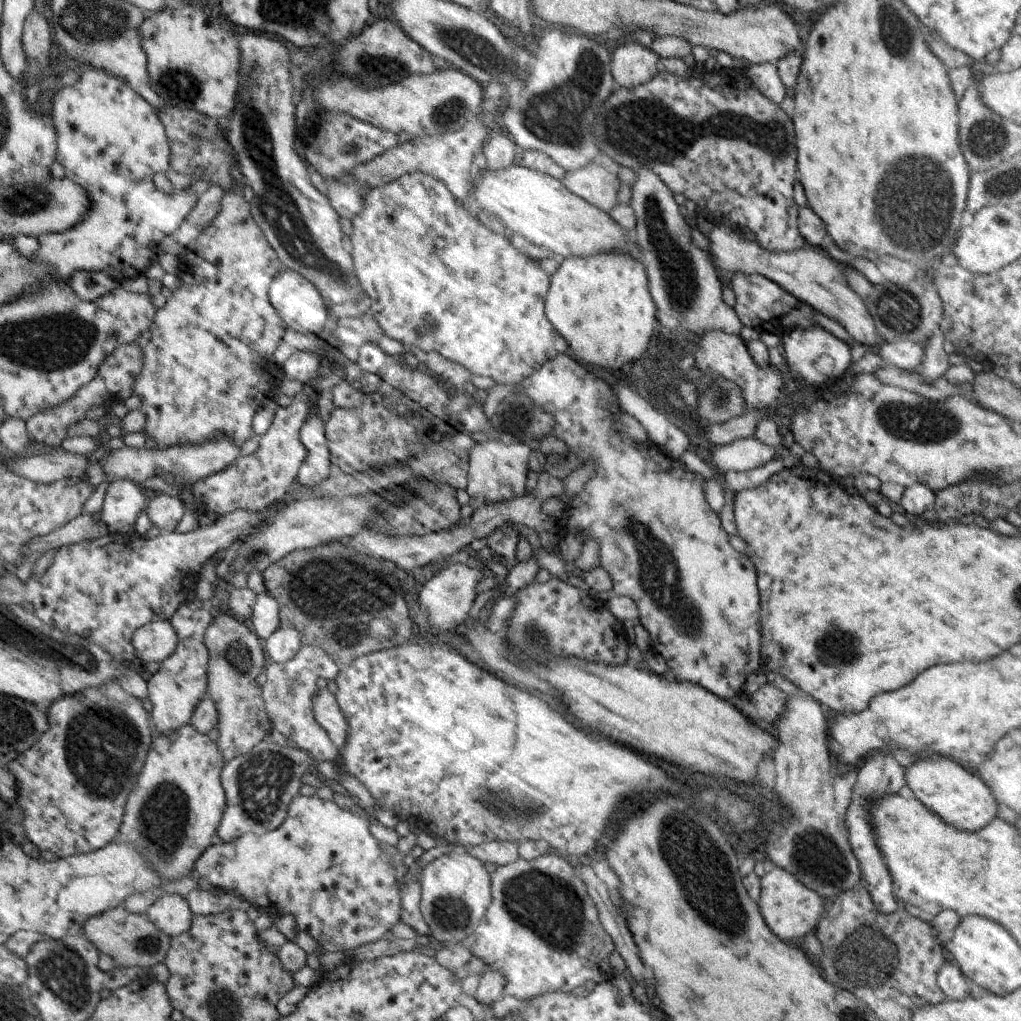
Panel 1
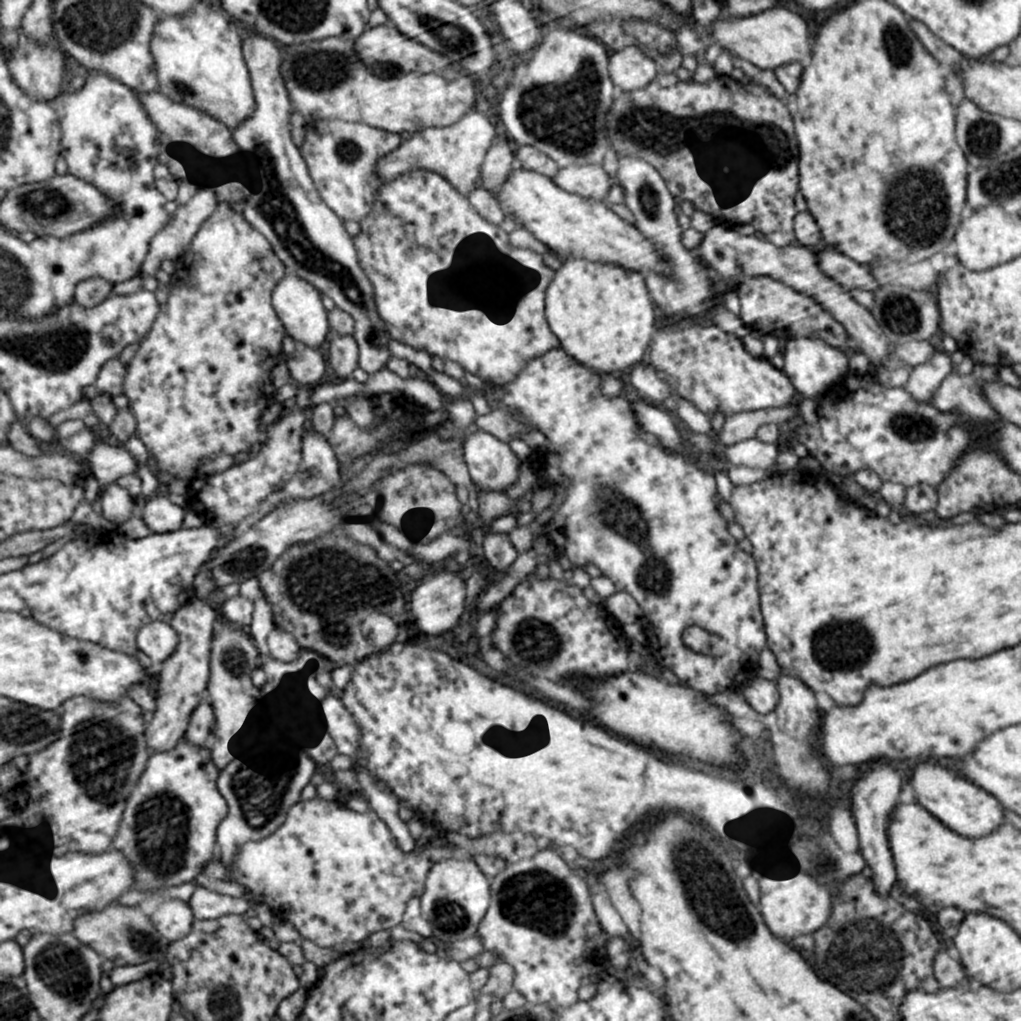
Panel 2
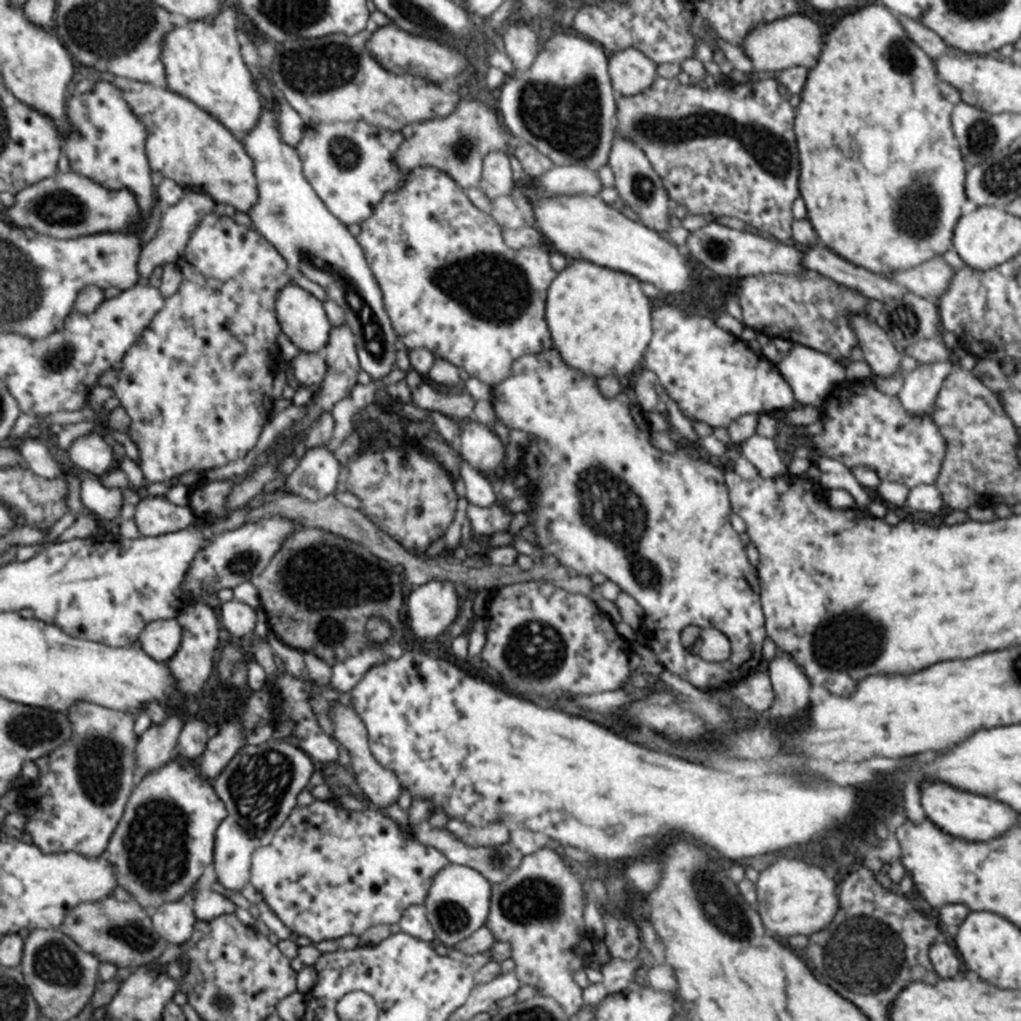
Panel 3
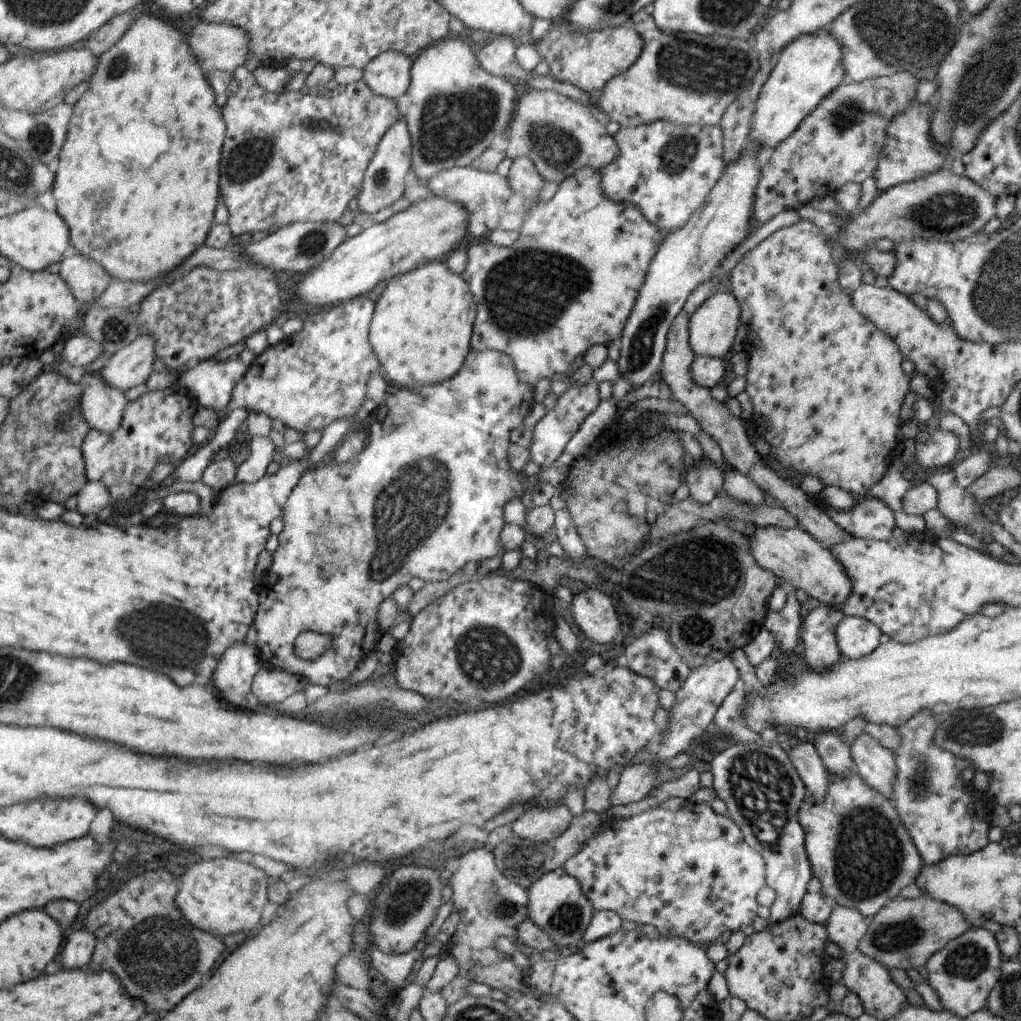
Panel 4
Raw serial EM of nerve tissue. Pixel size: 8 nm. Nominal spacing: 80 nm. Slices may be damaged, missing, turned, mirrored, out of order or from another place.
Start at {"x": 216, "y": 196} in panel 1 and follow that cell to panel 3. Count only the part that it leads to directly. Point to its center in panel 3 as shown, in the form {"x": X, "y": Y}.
{"x": 172, "y": 240}

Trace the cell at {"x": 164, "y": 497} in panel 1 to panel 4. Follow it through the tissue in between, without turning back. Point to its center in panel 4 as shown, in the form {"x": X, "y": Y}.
{"x": 870, "y": 519}

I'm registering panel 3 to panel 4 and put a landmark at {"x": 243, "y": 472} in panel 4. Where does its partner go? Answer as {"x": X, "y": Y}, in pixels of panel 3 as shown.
{"x": 777, "y": 472}

